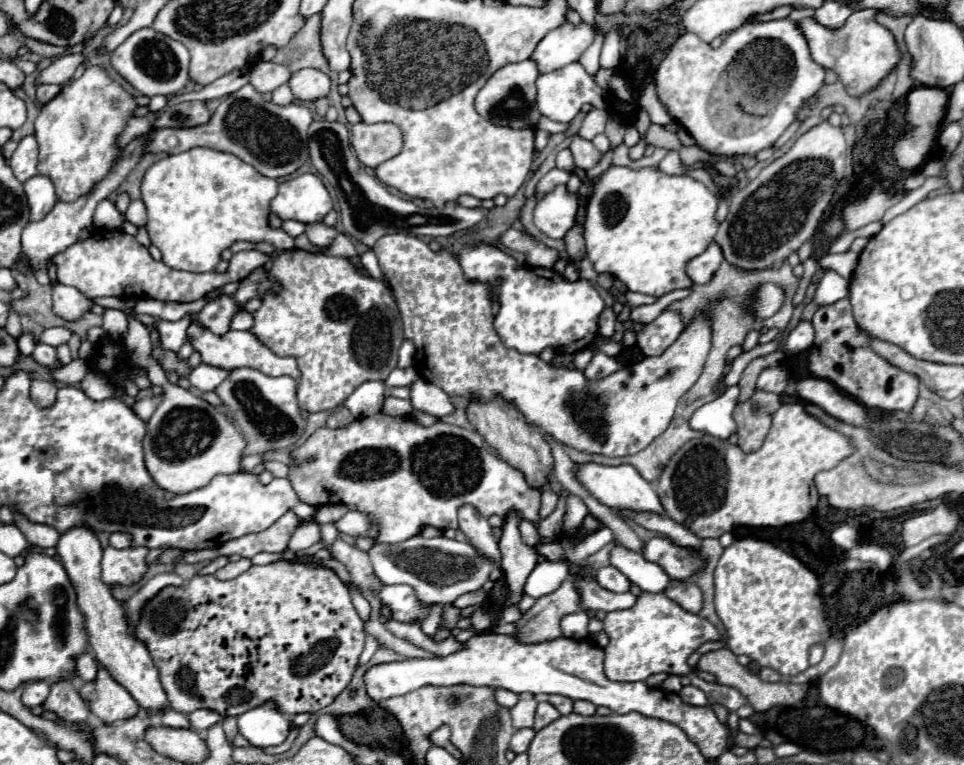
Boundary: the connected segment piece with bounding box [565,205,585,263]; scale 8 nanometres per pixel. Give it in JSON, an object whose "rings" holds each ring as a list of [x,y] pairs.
{"rings":[[[583,205],[579,209],[579,217],[577,217],[577,225],[575,229],[571,229],[571,233],[567,233],[565,237],[565,247],[567,253],[571,257],[573,263],[579,263],[585,257],[585,241],[583,241]]]}

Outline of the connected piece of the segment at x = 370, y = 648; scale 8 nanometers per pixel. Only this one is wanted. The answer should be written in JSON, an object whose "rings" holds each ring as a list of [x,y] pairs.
{"rings":[[[367,635],[367,641],[365,641],[365,649],[363,649],[363,653],[361,653],[361,657],[359,657],[359,665],[365,665],[369,659],[371,659],[371,655],[377,651],[377,639],[373,637],[373,635]]]}

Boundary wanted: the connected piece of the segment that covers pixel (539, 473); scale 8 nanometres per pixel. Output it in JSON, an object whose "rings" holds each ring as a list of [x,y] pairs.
{"rings":[[[471,401],[467,415],[469,415],[469,421],[475,425],[477,433],[493,449],[497,449],[503,461],[507,461],[511,467],[521,471],[533,489],[543,489],[549,485],[551,473],[553,473],[551,447],[539,429],[535,429],[533,425],[527,425],[523,417],[519,417],[517,409],[511,409],[511,405],[503,405],[503,401],[491,401],[491,405],[479,405],[479,401]]]}

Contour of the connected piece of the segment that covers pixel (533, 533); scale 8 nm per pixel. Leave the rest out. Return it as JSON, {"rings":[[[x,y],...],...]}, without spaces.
{"rings":[[[519,519],[519,531],[521,531],[521,539],[523,539],[527,545],[535,547],[535,545],[539,543],[537,527],[535,527],[531,521],[527,521],[527,519]]]}

